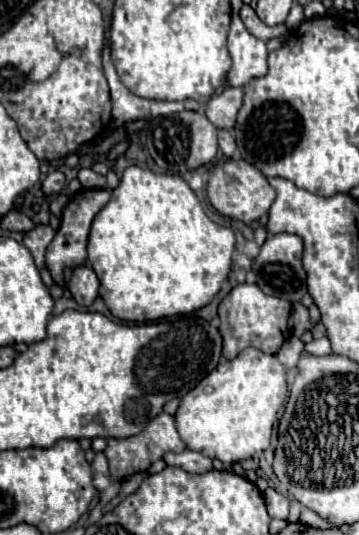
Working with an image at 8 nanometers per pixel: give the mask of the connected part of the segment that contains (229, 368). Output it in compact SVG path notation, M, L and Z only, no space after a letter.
M249 347L241 351L235 359L221 361L219 367L215 367L193 391L189 391L183 397L181 407L175 413L175 423L181 439L187 443L191 451L199 451L223 463L243 461L269 449L273 425L277 421L277 411L287 403L287 399L289 399L289 387L283 363L275 355L265 355L261 349Z

